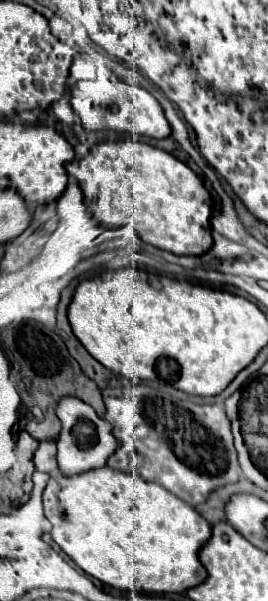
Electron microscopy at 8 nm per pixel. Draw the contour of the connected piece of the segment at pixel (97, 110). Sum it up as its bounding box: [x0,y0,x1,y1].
[70,78,172,138]

